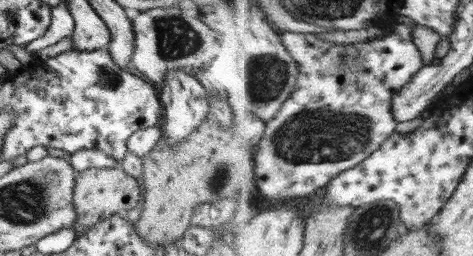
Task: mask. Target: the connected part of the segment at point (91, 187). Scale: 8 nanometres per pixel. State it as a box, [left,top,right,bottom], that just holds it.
[72,169,141,236]

